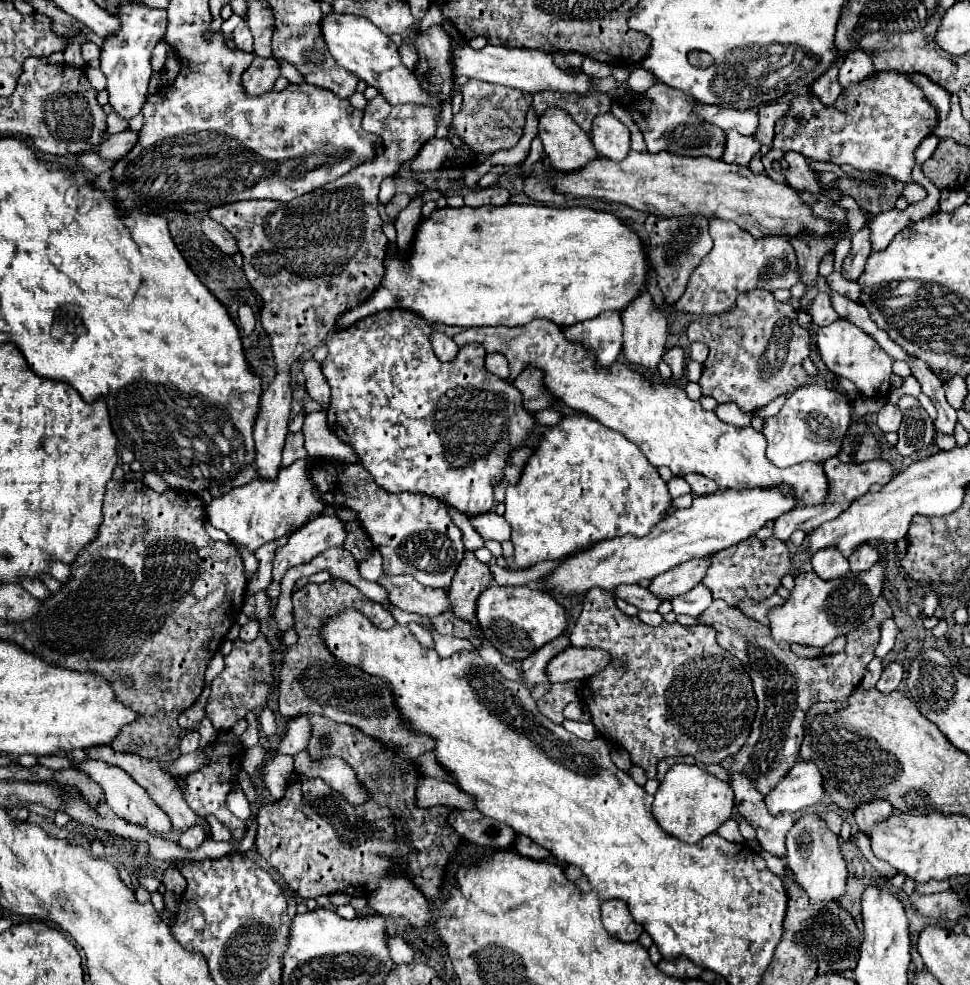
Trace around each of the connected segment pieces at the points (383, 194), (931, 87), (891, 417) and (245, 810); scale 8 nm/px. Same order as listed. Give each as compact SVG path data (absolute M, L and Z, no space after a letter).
M385 178L381 182L381 192L379 192L379 204L387 204L395 194L395 186L393 186L393 178Z
M911 74L911 80L923 90L925 98L937 108L939 120L945 120L949 116L949 98L951 94L947 90L943 90L941 86L937 86L935 82L931 82L927 76L919 76L919 74Z
M887 404L887 406L881 408L881 412L877 414L877 426L879 426L883 432L897 432L901 420L903 420L903 414L901 414L899 406L895 406L895 404Z
M235 784L233 790L231 790L231 794L227 796L227 808L229 808L239 820L243 820L243 822L247 822L247 820L251 818L249 802L247 802L247 798L245 798L245 794L243 794L243 790L241 790L239 784Z

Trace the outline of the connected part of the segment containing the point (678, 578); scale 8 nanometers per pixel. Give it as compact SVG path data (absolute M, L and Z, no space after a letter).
M709 556L683 562L667 572L655 576L653 582L649 584L649 590L663 600L685 594L705 578L707 568L709 568Z

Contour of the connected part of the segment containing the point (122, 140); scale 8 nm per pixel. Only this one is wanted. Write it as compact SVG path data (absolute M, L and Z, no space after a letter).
M125 130L125 132L119 132L119 134L109 136L107 140L101 142L97 154L103 160L119 160L119 158L123 158L123 154L127 154L131 150L131 146L135 144L135 134L137 132Z

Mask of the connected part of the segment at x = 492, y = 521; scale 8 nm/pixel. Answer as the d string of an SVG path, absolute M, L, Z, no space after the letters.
M493 510L485 512L485 514L469 516L469 522L485 540L503 542L503 540L509 540L509 536L511 536L511 528L507 526L505 518L497 516Z

